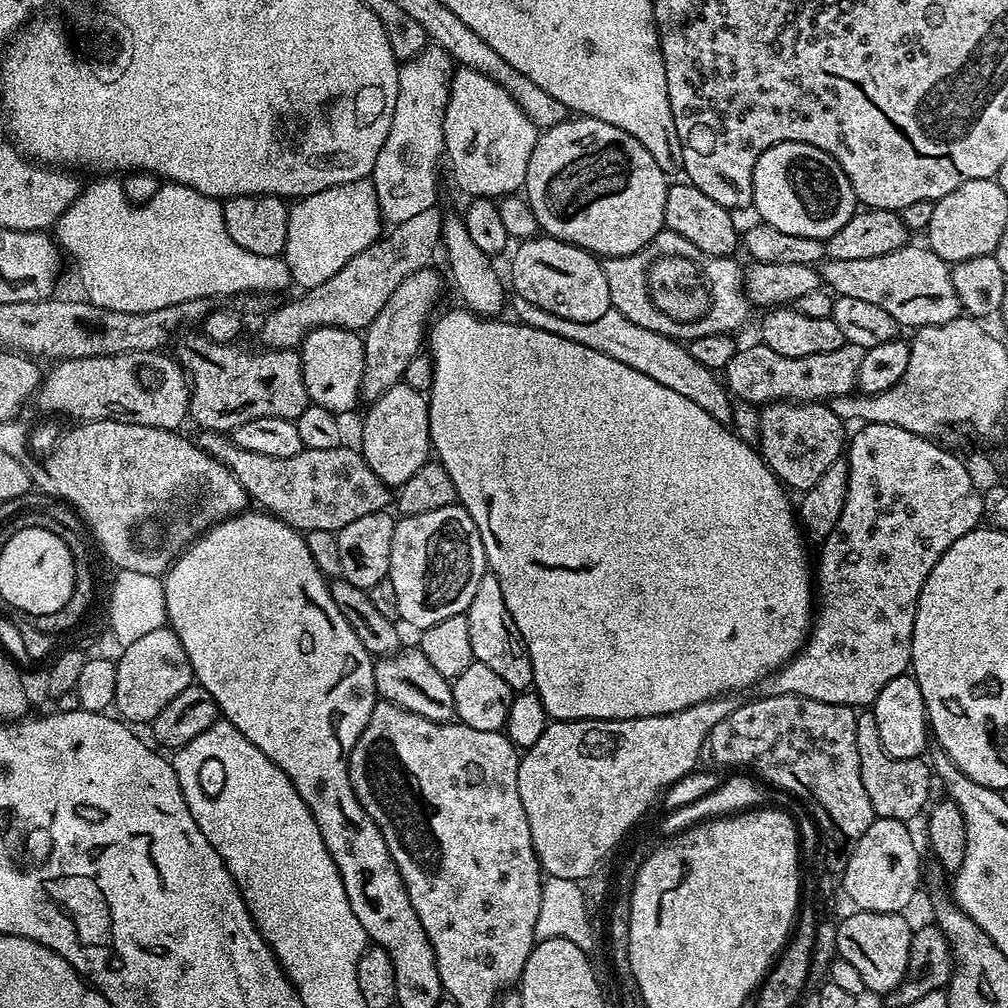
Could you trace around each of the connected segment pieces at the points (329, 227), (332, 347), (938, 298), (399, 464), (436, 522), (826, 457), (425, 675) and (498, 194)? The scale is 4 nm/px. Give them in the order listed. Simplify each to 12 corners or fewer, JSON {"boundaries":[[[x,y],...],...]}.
{"boundaries":[[[371,179],[299,197],[282,253],[307,290],[382,235]],[[316,328],[298,349],[311,403],[361,403],[364,338]],[[909,242],[825,259],[829,293],[909,330],[961,319],[950,265]],[[427,395],[371,401],[359,451],[393,490],[434,452]],[[459,502],[400,516],[387,580],[415,630],[465,615],[488,571]],[[777,400],[759,414],[758,451],[803,494],[845,455],[827,403]],[[419,647],[375,661],[380,700],[447,724],[450,681]],[[453,71],[446,164],[465,197],[519,193],[535,122],[502,85]]]}

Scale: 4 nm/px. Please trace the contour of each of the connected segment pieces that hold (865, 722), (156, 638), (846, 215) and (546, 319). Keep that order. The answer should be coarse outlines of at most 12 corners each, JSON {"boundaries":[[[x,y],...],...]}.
{"boundaries":[[[871,710],[857,715],[862,786],[877,817],[912,822],[929,807],[924,758],[890,758]],[[167,626],[130,642],[116,660],[114,708],[151,725],[194,683]],[[806,142],[754,166],[765,224],[827,241],[858,211],[850,178]],[[511,297],[519,323],[570,338],[731,421],[721,377],[681,341],[615,310],[558,318]]]}

